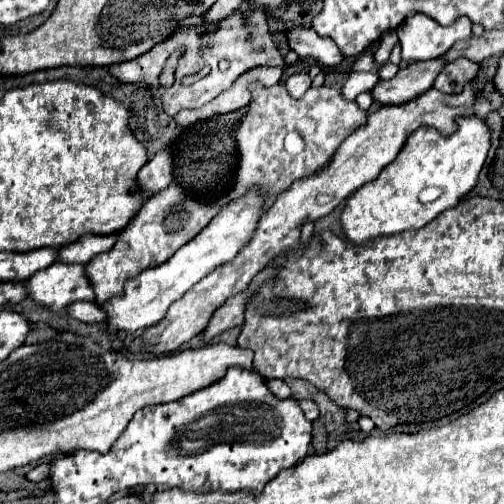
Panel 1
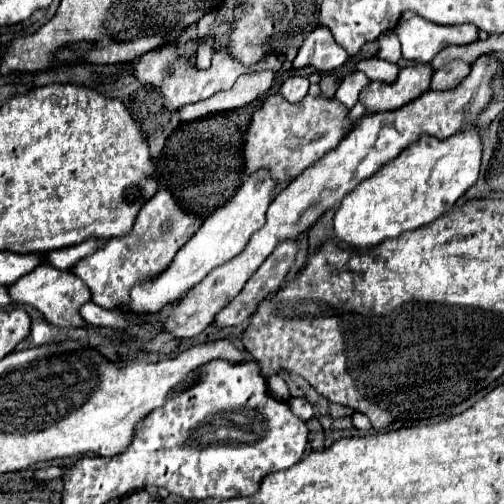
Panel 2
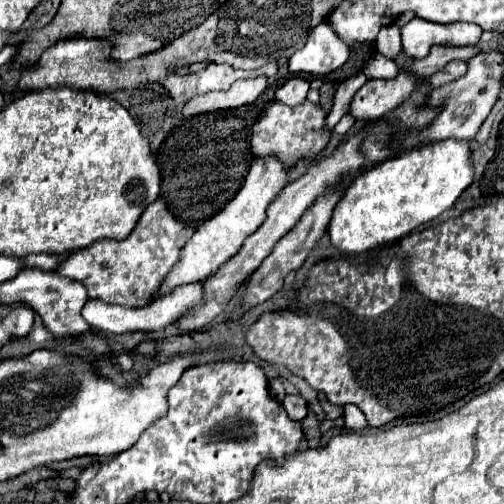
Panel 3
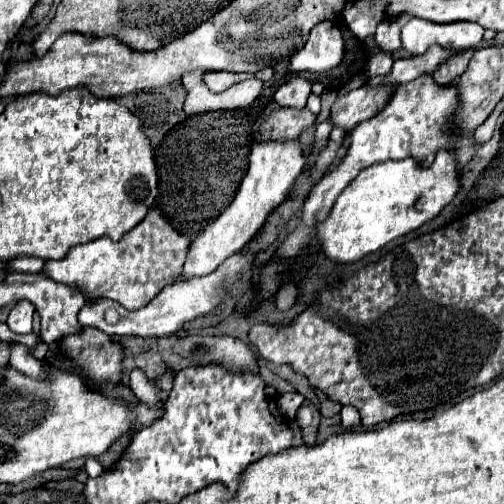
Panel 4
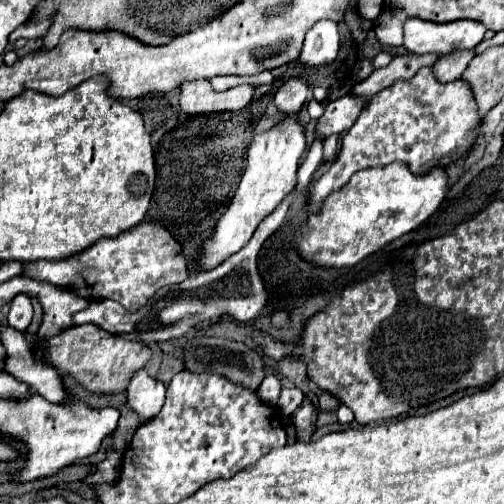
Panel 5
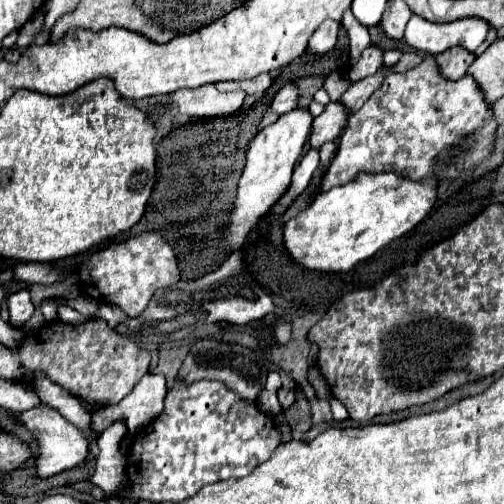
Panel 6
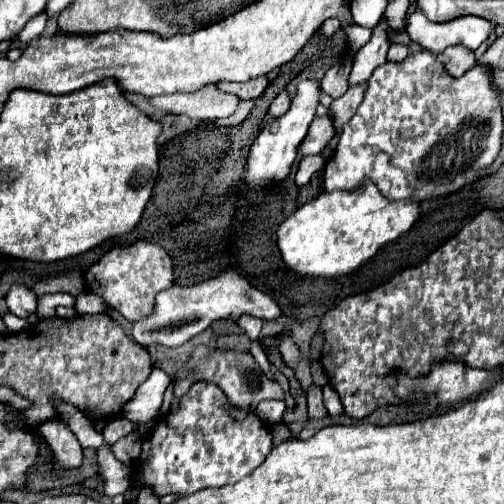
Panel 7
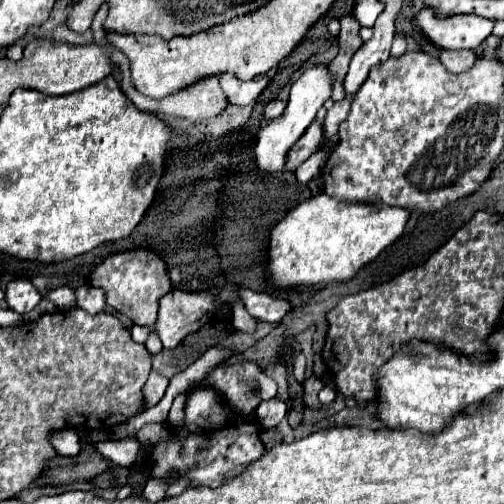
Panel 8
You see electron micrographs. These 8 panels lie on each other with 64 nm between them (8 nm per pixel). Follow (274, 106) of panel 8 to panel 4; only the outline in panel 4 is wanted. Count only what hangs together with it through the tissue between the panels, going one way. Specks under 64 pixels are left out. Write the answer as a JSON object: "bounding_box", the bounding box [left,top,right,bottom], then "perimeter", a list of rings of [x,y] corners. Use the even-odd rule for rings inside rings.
{"bounding_box":[274,76,312,108],"perimeter":[[[294,76],[276,90],[274,100],[282,108],[304,108],[306,98],[310,94],[310,88],[312,88],[312,84],[308,84],[308,80],[300,78],[300,76]]]}

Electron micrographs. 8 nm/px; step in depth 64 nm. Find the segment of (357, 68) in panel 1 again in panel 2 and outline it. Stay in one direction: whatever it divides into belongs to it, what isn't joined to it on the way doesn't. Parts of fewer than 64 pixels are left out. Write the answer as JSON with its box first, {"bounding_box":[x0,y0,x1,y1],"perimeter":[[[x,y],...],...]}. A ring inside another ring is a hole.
{"bounding_box":[356,56,398,82],"perimeter":[[[376,56],[372,58],[364,58],[356,64],[358,70],[362,70],[370,80],[384,80],[384,82],[392,82],[398,74],[398,68],[394,68],[392,64],[388,64],[386,60],[380,60]],[[386,66],[386,68],[384,68]],[[392,68],[392,70],[390,70]]]}

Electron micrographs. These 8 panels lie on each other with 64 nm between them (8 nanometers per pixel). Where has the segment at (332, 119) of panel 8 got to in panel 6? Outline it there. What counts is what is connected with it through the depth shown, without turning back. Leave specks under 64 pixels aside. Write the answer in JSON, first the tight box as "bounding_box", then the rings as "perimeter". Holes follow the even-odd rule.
{"bounding_box":[340,70,384,112],"perimeter":[[[378,70],[374,76],[368,76],[368,78],[360,80],[360,82],[354,82],[354,84],[344,92],[344,96],[340,98],[340,102],[342,102],[350,112],[356,112],[356,110],[370,98],[370,94],[376,92],[376,88],[380,88],[382,80],[384,80],[384,72]]]}

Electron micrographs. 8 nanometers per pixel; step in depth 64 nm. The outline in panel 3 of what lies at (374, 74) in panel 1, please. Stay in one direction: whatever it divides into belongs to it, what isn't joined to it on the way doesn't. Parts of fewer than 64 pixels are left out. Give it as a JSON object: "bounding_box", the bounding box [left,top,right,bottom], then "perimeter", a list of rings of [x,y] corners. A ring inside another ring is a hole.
{"bounding_box":[326,72,368,128],"perimeter":[[[360,72],[360,74],[356,74],[356,76],[350,76],[348,80],[344,80],[344,82],[338,86],[338,90],[336,90],[336,94],[334,94],[334,106],[332,106],[330,116],[328,116],[328,120],[326,120],[328,126],[334,128],[334,124],[338,124],[340,118],[350,110],[350,104],[352,104],[354,94],[358,92],[358,88],[360,88],[366,80],[368,80],[368,78]]]}

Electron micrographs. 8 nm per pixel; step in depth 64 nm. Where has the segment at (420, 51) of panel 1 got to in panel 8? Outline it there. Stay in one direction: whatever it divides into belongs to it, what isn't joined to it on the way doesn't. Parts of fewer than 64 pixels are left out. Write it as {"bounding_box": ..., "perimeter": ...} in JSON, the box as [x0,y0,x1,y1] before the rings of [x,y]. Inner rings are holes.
{"bounding_box":[412,8,494,48],"perimeter":[[[424,8],[412,18],[414,28],[436,48],[478,48],[494,28],[494,20],[474,14],[458,14],[450,18],[436,18],[432,10]]]}

